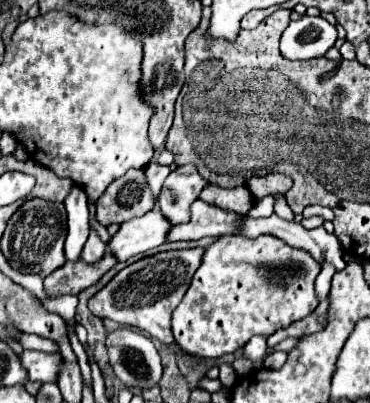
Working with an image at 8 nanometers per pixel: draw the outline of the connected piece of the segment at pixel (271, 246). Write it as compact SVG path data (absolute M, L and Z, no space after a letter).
M222 235L218 241L206 247L202 263L194 273L182 303L172 313L174 339L186 353L196 357L218 359L226 353L234 353L244 347L254 335L268 337L274 331L308 317L318 305L314 291L316 277L318 261L312 259L310 253L294 249L278 237L260 235L258 239L248 239L244 235Z

